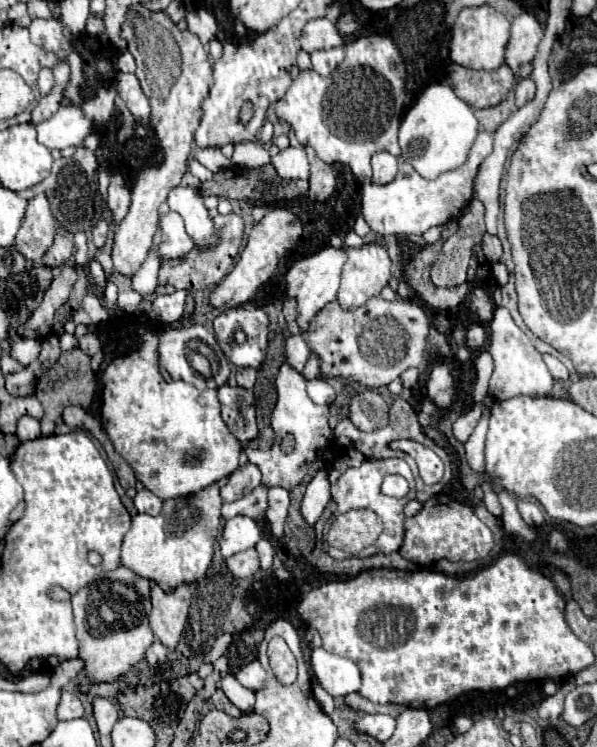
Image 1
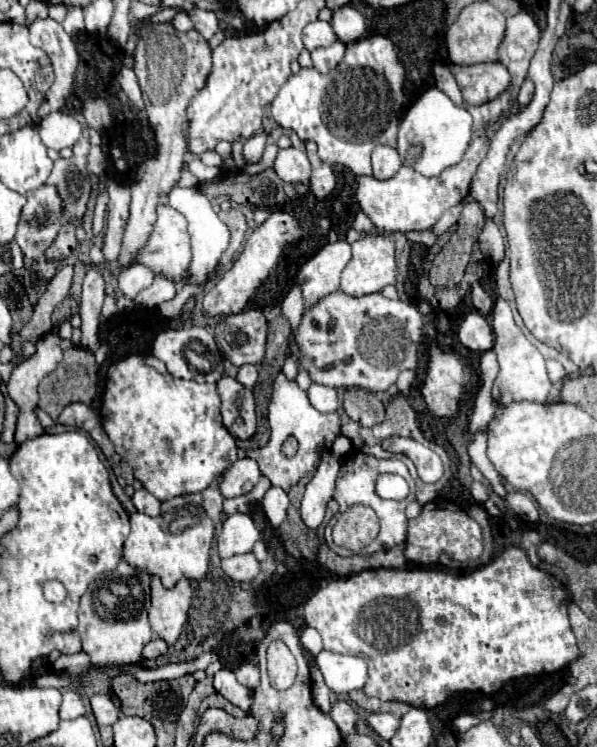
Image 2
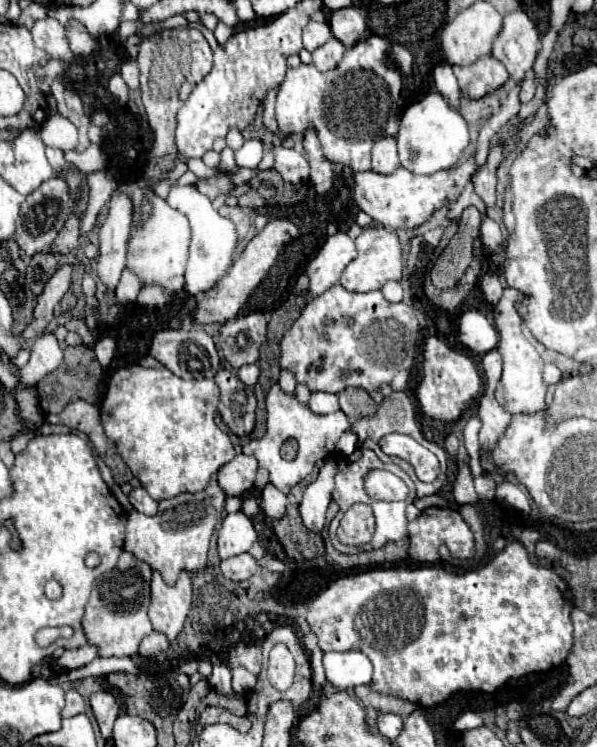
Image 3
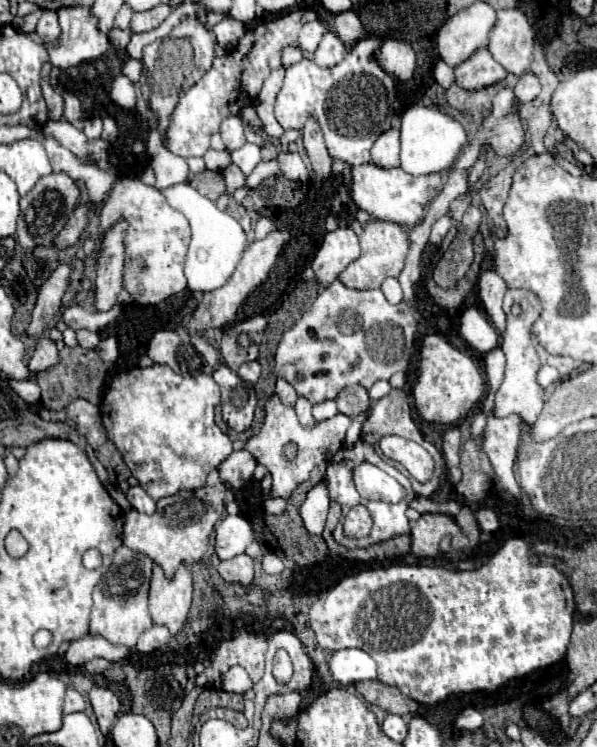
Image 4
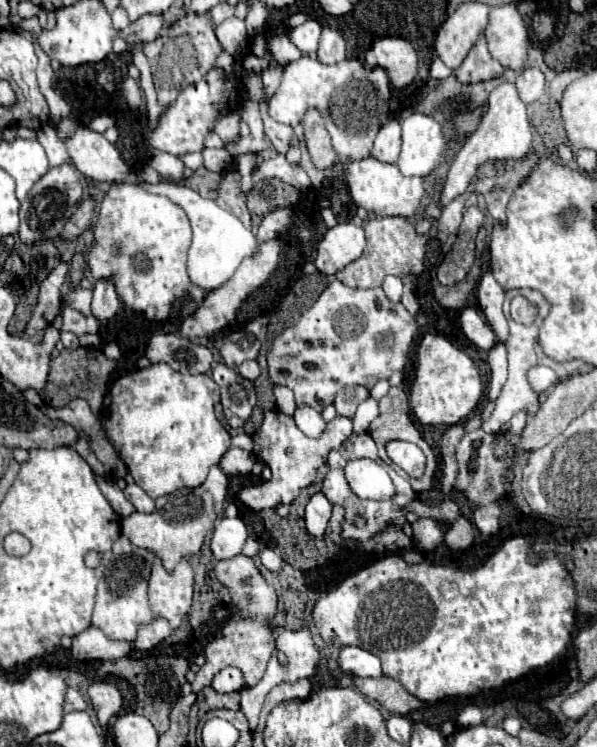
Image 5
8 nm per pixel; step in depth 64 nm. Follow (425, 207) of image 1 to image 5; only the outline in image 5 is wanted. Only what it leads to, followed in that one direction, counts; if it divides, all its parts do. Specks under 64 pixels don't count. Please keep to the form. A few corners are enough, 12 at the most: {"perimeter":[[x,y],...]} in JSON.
{"perimeter":[[374,156],[348,162],[356,206],[412,218],[428,176],[402,176]]}

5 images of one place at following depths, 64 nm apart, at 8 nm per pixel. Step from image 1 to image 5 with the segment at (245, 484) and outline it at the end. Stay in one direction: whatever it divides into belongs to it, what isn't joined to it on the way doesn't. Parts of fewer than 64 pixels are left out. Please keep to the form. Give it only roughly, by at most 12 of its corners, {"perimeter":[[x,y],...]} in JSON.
{"perimeter":[[230,448],[220,460],[228,476],[248,474],[254,454]]}

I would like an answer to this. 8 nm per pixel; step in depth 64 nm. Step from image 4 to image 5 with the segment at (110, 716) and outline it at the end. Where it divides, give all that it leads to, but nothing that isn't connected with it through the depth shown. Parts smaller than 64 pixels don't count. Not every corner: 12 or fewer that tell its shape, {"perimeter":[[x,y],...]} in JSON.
{"perimeter":[[92,682],[88,696],[100,726],[110,724],[122,706],[120,688]]}

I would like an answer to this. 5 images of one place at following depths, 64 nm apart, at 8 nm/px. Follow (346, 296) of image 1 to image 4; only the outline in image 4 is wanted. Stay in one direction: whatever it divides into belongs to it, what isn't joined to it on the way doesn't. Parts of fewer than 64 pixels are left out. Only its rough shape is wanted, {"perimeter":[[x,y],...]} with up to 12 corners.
{"perimeter":[[371,220],[362,254],[338,280],[356,290],[398,278],[410,236],[404,226]]}

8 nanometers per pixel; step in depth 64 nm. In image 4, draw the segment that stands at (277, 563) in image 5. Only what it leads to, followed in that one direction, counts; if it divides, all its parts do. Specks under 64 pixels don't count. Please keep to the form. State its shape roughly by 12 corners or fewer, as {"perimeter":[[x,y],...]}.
{"perimeter":[[272,552],[262,556],[262,568],[268,574],[284,570],[284,558]]}

